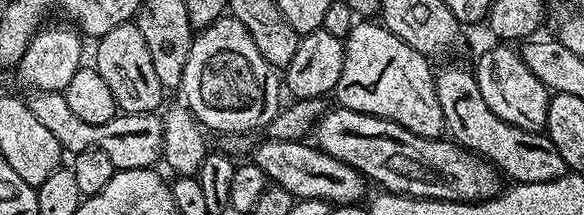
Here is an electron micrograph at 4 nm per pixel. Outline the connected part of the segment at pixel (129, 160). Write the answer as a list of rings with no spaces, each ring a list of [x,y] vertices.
[[[36,90],[30,91],[25,101],[29,112],[37,116],[37,120],[61,144],[61,148],[68,155],[74,156],[81,152],[100,150],[113,160],[116,170],[146,170],[160,161],[163,153],[163,127],[164,119],[158,113],[153,114],[124,114],[116,113],[113,120],[105,124],[85,124],[85,120],[73,113],[69,108],[69,100],[66,93],[58,90]]]

